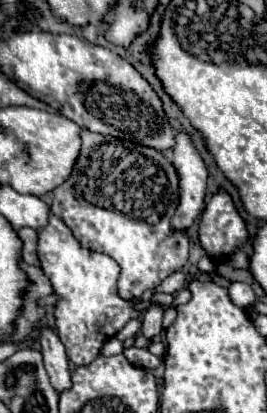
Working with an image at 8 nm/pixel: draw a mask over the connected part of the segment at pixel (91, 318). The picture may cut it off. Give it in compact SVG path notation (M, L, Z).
M50 215L50 223L44 229L40 229L38 257L42 261L42 269L44 269L46 277L52 281L54 293L60 295L60 303L56 305L54 317L56 317L56 331L58 331L62 345L66 347L68 359L72 363L76 363L76 367L88 365L90 361L94 361L94 357L100 355L100 351L108 339L112 339L130 319L140 317L140 311L134 309L136 301L126 301L126 299L118 297L118 289L116 289L116 281L118 281L118 273L120 273L118 263L104 253L92 253L92 251L80 247L78 241L74 239L74 235L70 233L70 229L56 215Z

